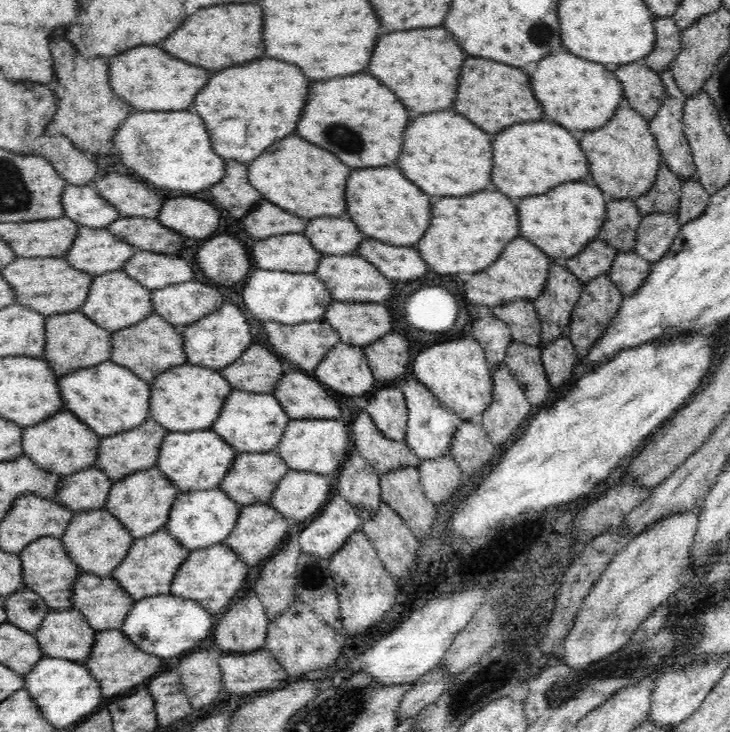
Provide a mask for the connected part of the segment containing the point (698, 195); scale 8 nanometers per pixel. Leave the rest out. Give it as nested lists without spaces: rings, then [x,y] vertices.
[[[694,175],[692,179],[685,179],[681,182],[681,189],[677,216],[681,226],[684,226],[686,222],[704,214],[711,194],[702,187],[699,178],[694,179]]]

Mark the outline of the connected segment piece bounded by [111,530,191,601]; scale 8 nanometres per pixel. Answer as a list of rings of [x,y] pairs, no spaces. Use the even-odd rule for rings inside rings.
[[[160,530],[148,536],[136,538],[128,550],[128,556],[124,558],[124,562],[120,562],[120,566],[112,570],[111,576],[135,601],[142,600],[144,597],[168,594],[172,586],[172,578],[176,576],[176,570],[182,566],[184,558],[188,558],[190,552],[190,549],[180,545],[172,535],[165,530]]]

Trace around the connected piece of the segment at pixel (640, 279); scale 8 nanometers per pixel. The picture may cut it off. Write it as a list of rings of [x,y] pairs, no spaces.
[[[618,250],[608,275],[623,296],[628,296],[634,294],[644,284],[649,270],[650,262],[644,260],[638,253]]]

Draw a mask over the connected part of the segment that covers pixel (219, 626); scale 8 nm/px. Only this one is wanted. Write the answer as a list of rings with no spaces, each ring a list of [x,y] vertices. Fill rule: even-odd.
[[[246,589],[237,595],[228,609],[217,618],[214,638],[217,650],[226,654],[248,654],[252,650],[260,650],[266,646],[268,622],[264,605],[252,589]]]

